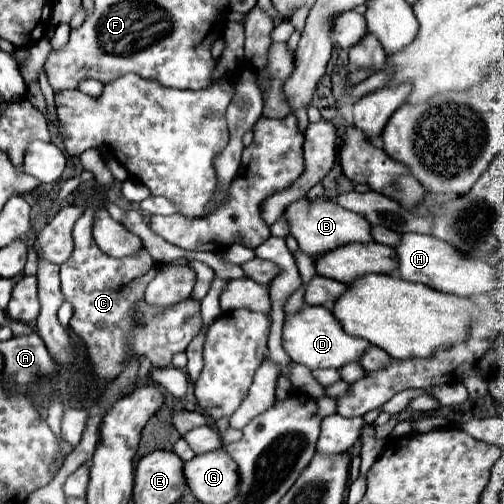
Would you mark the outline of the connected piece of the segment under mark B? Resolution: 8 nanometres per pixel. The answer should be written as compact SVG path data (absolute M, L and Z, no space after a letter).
M297 200L293 202L285 214L283 214L291 226L291 234L297 238L299 248L303 254L307 254L311 260L317 260L319 256L351 244L351 242L359 242L359 244L369 244L373 242L371 238L371 224L361 218L359 214L353 214L341 206L337 206L331 200L323 200L323 202L307 202L307 200Z

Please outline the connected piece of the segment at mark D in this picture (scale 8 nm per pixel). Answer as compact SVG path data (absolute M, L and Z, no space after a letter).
M307 306L303 312L295 316L287 316L283 326L283 348L293 362L307 366L309 370L317 368L343 368L345 364L359 362L361 356L373 344L363 338L353 338L343 332L343 326L335 318L335 314L325 306Z

